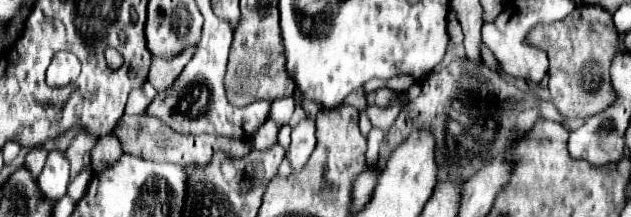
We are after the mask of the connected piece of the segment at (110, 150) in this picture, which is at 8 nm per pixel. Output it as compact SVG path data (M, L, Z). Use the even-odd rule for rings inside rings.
M104 135L98 139L96 147L92 149L92 169L102 171L102 167L110 167L122 157L122 143L116 135Z

